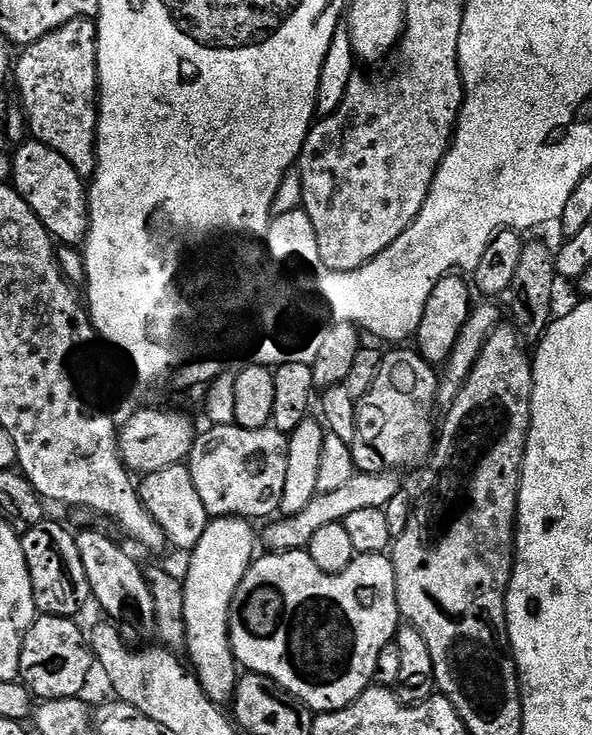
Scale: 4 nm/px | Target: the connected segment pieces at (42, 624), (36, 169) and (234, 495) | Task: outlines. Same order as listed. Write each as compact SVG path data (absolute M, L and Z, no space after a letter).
M37 615L22 642L19 679L33 697L40 700L57 700L80 696L88 684L88 675L94 672L94 657L86 632L76 625L75 619L66 616Z
M29 139L21 143L16 156L11 157L11 187L34 210L34 214L46 226L53 241L64 246L80 246L88 236L88 188L86 181L50 146L39 140Z
M236 423L230 426L213 424L205 429L197 435L186 463L190 478L194 478L194 486L198 489L198 498L202 498L202 506L206 506L209 517L242 516L249 522L257 522L263 516L275 517L280 512L282 490L286 486L288 436L271 426L246 430Z

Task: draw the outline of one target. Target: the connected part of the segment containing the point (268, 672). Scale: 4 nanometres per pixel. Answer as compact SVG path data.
M307 550L268 552L264 554L264 557L262 556L253 559L248 572L242 578L242 582L234 594L232 613L230 614L230 642L236 655L237 665L248 672L270 678L278 687L285 688L294 699L302 701L307 708L311 708L313 713L333 712L350 706L350 702L354 702L368 688L373 687L378 666L378 654L382 654L382 650L386 650L386 646L395 641L396 629L402 624L402 617L396 601L396 579L391 559L384 554L357 555L356 559L350 562L350 566L346 566L346 570L342 570L338 574L326 574L322 570L318 570L318 565L314 563L314 558L310 558Z

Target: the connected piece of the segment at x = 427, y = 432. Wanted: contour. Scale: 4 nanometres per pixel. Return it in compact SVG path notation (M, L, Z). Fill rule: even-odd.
M408 346L397 348L400 348L397 352L383 353L370 390L356 406L356 429L351 445L354 462L361 472L419 469L434 451L432 407L438 404L437 369L427 364L419 351Z

